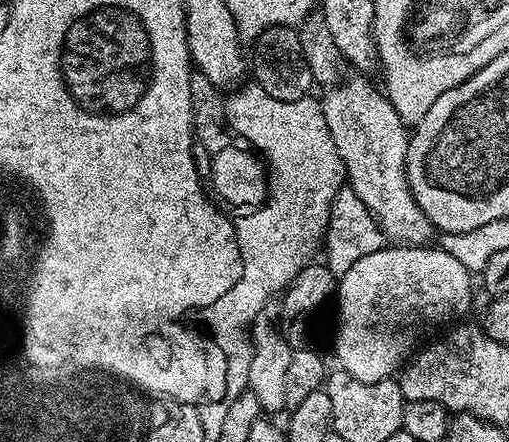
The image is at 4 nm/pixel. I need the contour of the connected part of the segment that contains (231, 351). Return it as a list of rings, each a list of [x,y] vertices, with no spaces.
[[[250,81],[247,87],[240,88],[234,96],[226,99],[226,122],[237,138],[239,135],[247,139],[256,150],[262,151],[270,166],[268,175],[273,179],[306,179],[306,185],[312,187],[312,201],[316,203],[316,213],[300,213],[300,223],[294,223],[292,219],[290,229],[276,229],[268,239],[256,235],[254,239],[246,239],[246,235],[242,235],[240,281],[236,281],[220,301],[212,301],[212,305],[201,308],[203,321],[226,358],[225,398],[232,400],[247,390],[248,365],[254,352],[250,330],[255,317],[267,303],[281,296],[296,273],[315,258],[314,250],[325,240],[330,210],[347,178],[346,167],[336,149],[336,141],[332,141],[332,133],[326,127],[322,105],[317,98],[276,101],[276,97],[268,97],[257,82]]]

